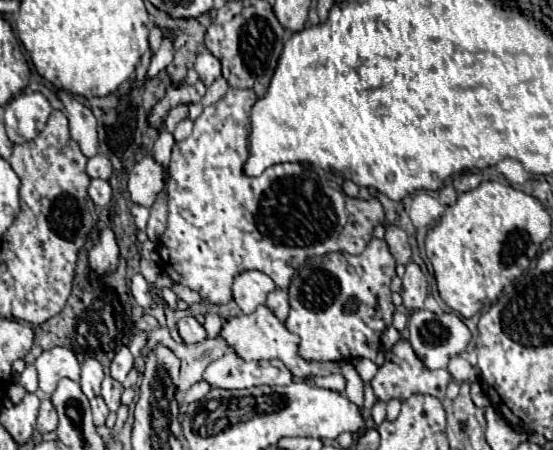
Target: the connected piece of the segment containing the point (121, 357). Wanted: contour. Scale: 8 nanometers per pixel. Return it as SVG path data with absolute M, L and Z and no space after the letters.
M120 347L120 351L116 353L116 357L114 357L112 363L110 363L110 375L112 375L116 381L122 383L122 381L126 379L128 371L132 369L132 365L134 365L134 357L132 357L130 349L128 349L128 347Z

